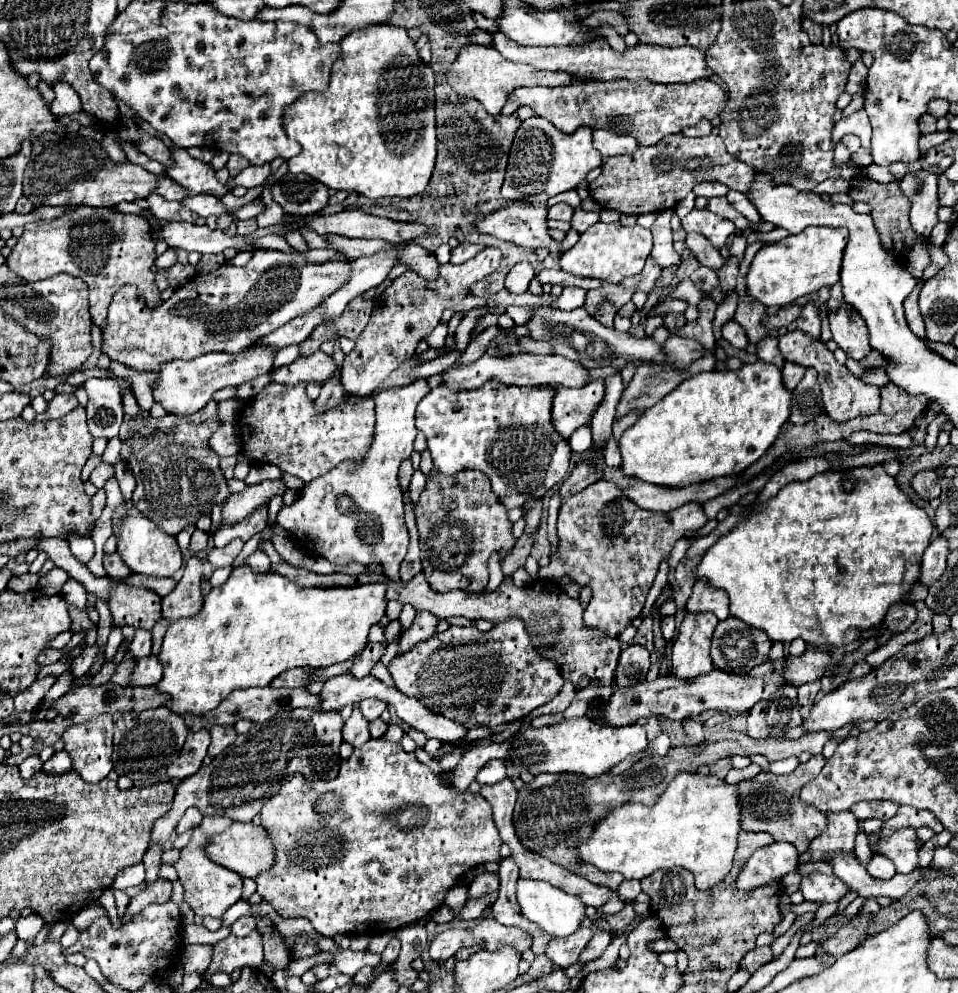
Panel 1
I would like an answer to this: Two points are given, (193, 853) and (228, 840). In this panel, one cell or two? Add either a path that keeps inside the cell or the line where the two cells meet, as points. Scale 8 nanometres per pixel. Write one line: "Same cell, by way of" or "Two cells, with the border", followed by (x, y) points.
Two cells, with the border (234, 822), (226, 831), (216, 834), (205, 845), (204, 850), (207, 857), (213, 863), (235, 871), (242, 878)

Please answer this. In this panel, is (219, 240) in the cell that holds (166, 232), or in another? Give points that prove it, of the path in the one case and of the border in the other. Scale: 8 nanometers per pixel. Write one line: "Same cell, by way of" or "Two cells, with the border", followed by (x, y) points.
Same cell, by way of (194, 243)

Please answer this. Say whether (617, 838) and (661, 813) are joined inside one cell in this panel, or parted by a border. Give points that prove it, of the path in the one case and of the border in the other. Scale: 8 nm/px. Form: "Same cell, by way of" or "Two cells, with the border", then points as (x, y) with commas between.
Same cell, by way of (652, 829)

